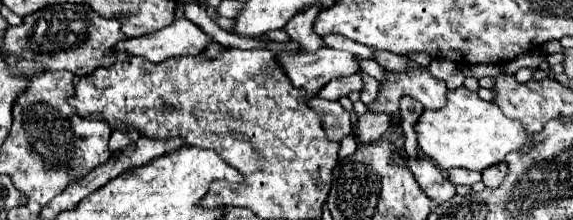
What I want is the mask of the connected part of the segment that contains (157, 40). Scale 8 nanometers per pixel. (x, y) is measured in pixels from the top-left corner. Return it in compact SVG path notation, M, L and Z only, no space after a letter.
M175 19L167 29L119 41L115 45L115 51L125 51L129 55L139 55L153 63L161 63L169 57L199 55L209 41L211 37L205 35L195 23L187 19Z

